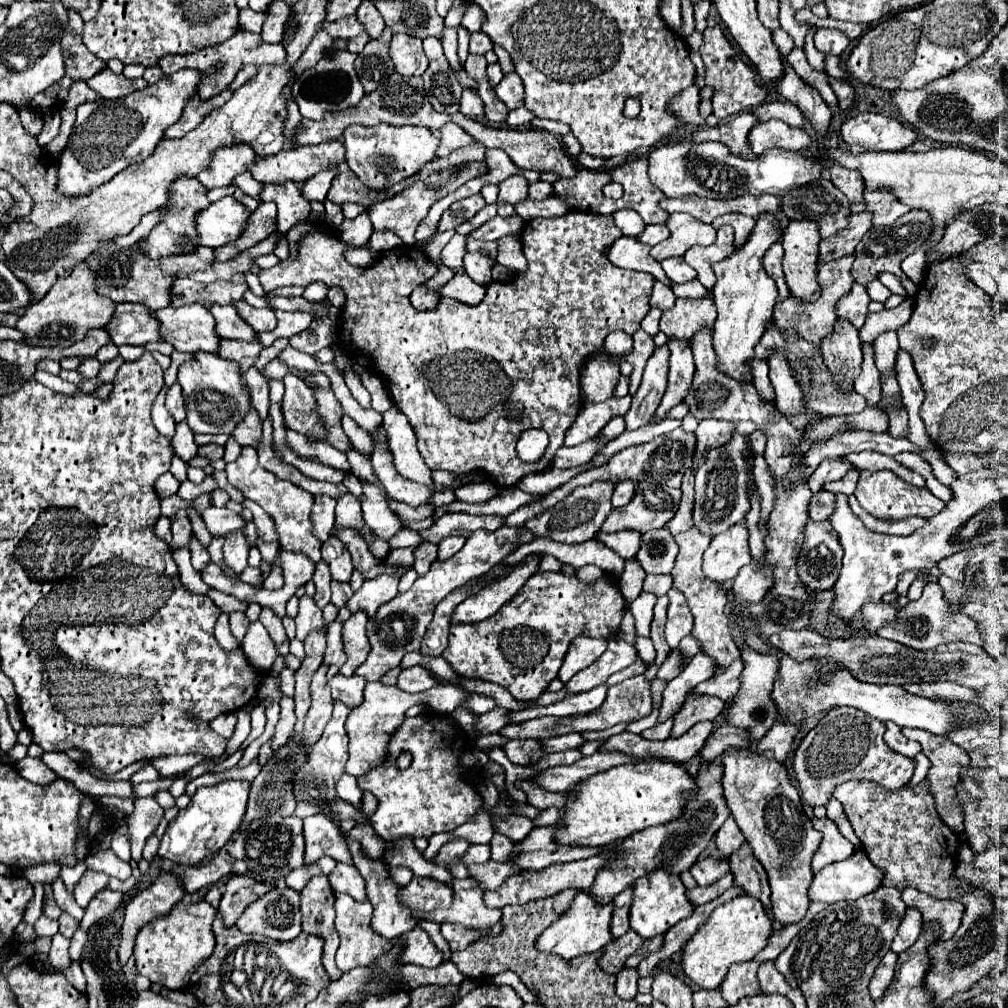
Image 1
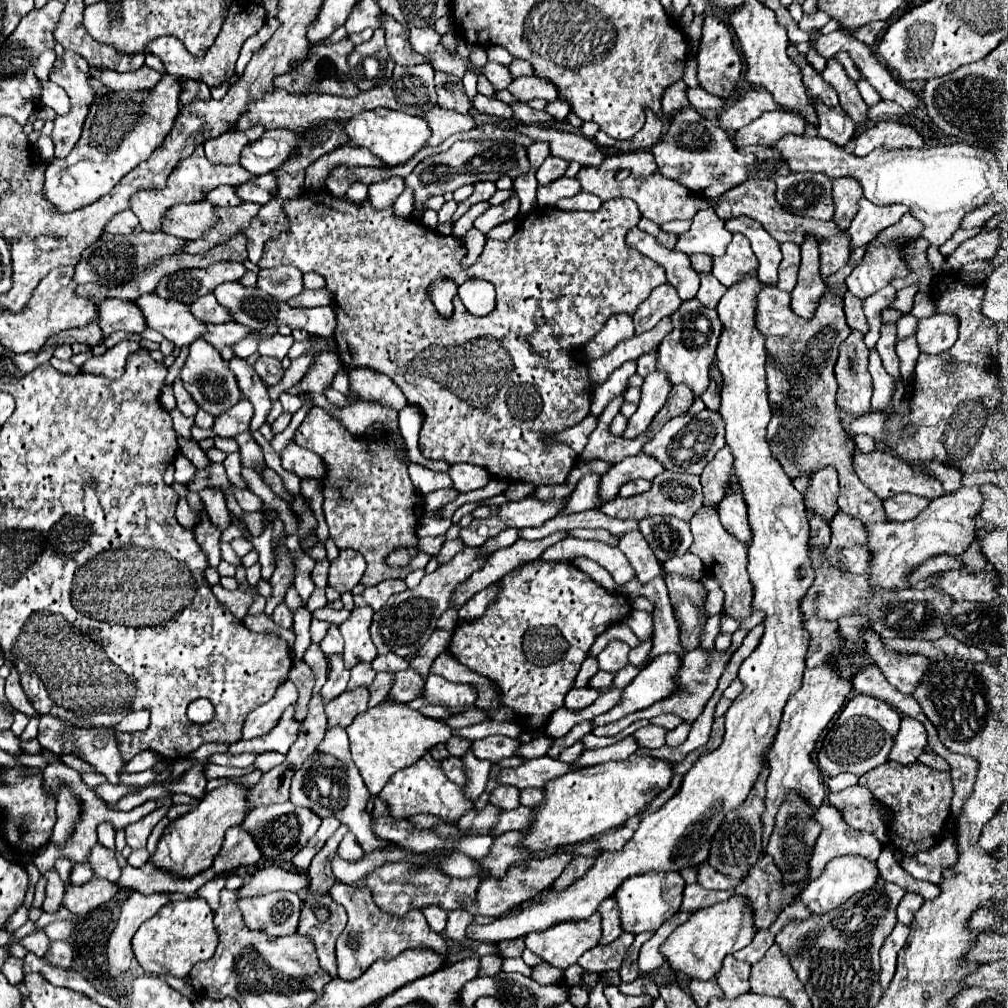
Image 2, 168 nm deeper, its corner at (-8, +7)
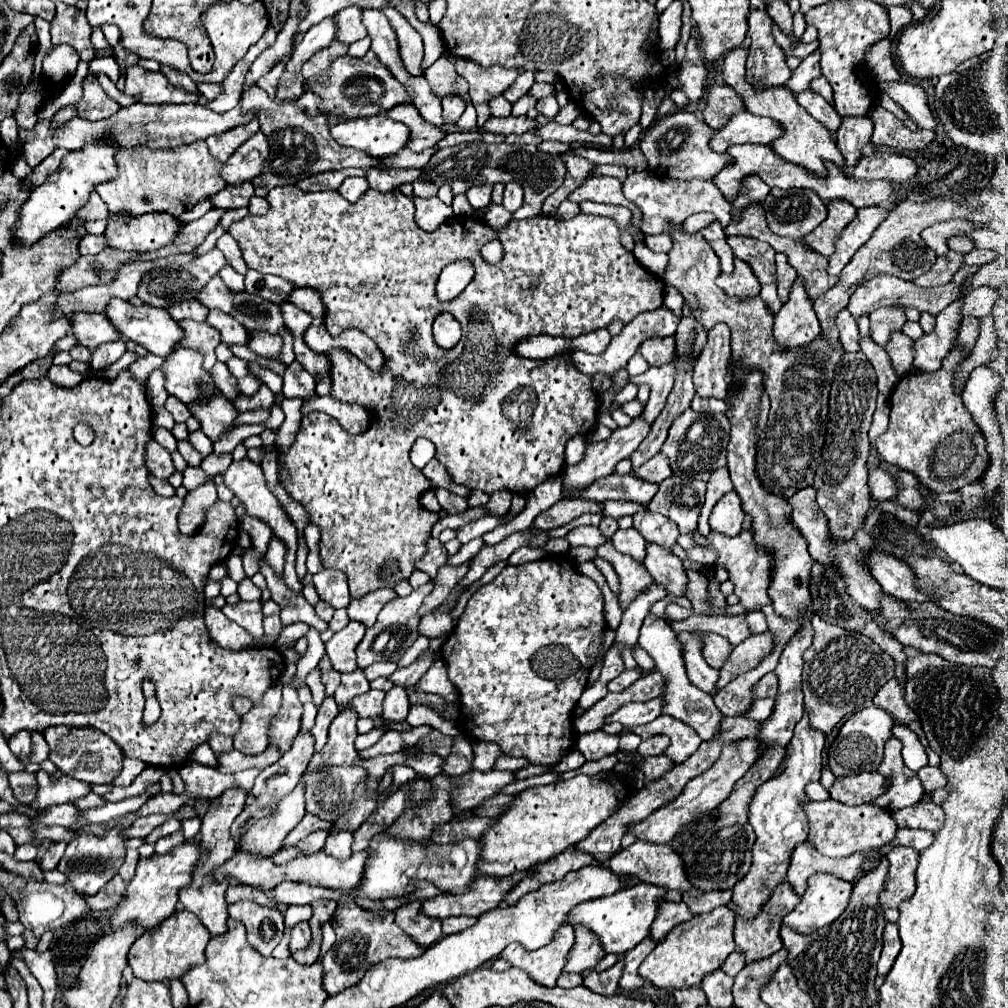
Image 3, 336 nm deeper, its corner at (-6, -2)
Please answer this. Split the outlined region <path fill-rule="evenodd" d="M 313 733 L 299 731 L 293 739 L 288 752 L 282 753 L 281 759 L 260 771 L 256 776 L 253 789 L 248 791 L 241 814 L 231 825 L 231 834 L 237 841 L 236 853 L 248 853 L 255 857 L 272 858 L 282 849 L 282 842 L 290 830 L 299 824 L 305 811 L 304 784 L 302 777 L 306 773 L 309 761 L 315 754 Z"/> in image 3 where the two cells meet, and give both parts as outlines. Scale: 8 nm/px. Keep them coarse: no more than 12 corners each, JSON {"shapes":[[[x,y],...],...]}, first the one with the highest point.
{"shapes":[[[299,731],[288,752],[260,771],[241,814],[235,841],[274,813],[302,781],[315,754],[313,733]],[[304,784],[240,836],[236,853],[272,858],[305,814]]]}

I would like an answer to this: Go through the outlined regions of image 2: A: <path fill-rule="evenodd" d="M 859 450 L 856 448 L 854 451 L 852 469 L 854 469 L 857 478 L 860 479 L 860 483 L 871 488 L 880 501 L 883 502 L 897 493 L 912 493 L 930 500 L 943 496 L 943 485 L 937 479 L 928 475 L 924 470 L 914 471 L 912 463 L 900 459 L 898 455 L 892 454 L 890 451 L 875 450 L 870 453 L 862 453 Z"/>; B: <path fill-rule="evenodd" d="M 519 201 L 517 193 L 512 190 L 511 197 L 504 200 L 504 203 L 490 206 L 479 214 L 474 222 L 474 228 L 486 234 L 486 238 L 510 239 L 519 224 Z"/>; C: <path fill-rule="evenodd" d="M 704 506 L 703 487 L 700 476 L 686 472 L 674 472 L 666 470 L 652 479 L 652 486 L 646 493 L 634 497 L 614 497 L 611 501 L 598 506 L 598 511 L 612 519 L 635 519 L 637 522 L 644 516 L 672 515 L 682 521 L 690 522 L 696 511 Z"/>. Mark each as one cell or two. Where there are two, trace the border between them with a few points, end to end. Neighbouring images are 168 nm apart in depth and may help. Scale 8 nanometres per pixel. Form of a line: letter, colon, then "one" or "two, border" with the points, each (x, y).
A: one
B: two, border (518, 219), (511, 218), (505, 220), (493, 226), (485, 233)
C: one

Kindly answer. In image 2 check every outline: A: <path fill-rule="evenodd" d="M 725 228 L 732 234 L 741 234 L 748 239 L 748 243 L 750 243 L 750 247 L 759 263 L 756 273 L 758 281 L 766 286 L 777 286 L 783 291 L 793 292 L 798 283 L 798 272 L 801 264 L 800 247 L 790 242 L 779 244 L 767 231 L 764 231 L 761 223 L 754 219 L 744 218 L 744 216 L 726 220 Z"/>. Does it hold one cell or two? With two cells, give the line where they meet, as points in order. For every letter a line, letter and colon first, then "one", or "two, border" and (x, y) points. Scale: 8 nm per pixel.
A: two, border (780, 244), (781, 260), (777, 267), (776, 285)

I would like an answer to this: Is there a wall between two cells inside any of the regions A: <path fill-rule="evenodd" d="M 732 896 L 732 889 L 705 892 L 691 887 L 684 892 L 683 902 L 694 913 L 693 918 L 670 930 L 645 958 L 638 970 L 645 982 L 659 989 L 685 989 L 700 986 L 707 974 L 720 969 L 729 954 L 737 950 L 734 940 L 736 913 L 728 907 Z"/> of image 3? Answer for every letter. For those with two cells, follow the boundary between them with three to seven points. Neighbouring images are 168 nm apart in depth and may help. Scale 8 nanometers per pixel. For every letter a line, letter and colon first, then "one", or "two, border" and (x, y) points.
A: two, border (727, 905), (717, 906), (710, 911), (694, 915)

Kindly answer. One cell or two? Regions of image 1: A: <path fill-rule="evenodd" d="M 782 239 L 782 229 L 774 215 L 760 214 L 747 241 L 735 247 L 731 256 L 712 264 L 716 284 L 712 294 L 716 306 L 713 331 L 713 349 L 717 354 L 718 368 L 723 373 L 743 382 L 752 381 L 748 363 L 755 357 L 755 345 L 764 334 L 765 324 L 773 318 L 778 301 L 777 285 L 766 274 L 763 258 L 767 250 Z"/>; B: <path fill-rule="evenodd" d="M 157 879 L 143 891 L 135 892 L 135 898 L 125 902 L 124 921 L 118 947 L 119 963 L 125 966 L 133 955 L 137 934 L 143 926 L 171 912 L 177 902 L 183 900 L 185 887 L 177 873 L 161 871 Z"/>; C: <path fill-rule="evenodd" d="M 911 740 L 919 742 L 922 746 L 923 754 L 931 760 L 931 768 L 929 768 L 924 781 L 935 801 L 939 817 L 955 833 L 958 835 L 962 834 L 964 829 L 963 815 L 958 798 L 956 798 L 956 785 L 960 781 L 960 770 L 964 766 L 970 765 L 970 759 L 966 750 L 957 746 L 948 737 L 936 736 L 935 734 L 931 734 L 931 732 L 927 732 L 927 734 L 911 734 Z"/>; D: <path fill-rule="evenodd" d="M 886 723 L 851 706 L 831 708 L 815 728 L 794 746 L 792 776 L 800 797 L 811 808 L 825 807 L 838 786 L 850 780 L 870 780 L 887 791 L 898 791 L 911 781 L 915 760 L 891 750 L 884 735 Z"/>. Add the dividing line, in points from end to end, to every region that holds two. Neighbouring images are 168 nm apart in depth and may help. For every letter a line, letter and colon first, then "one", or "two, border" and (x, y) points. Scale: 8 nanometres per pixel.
A: one
B: one
C: one
D: one

